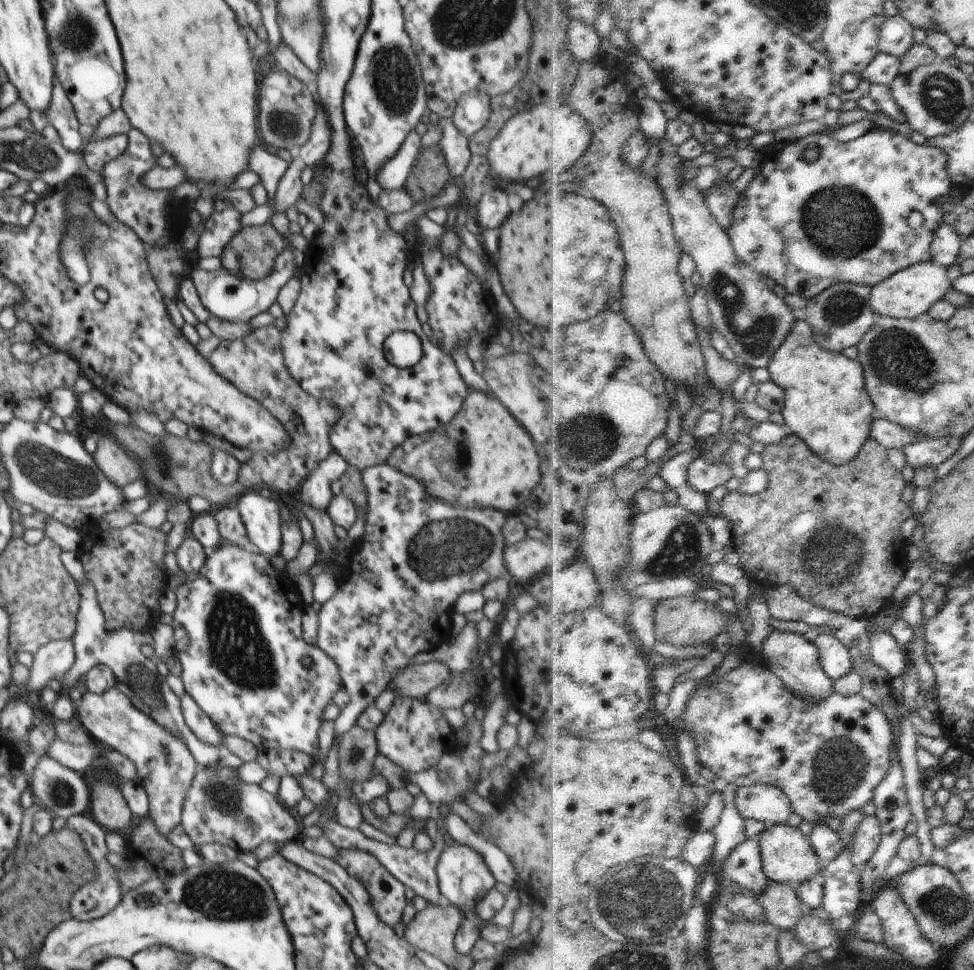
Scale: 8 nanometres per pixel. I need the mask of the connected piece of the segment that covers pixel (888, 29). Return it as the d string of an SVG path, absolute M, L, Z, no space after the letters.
M903 15L889 18L887 25L883 27L881 52L906 57L916 45L914 28L914 24Z

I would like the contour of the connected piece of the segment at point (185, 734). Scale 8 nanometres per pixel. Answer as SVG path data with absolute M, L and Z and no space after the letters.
M63 551L60 560L66 568L66 572L72 576L76 590L80 594L80 606L78 606L78 614L76 614L76 631L71 641L76 651L76 661L68 672L64 674L62 679L63 690L68 691L75 688L80 680L81 675L86 675L94 666L108 666L108 669L116 678L115 688L118 688L137 710L142 714L152 717L157 723L161 723L164 727L170 728L170 732L182 740L194 760L199 763L215 762L220 755L214 746L199 741L194 732L185 724L180 698L174 694L167 684L166 677L161 676L157 670L155 659L146 658L142 654L141 646L149 641L146 631L136 631L129 629L119 629L109 631L105 627L104 614L100 609L96 590L92 582L88 580L84 566L78 558L77 552Z

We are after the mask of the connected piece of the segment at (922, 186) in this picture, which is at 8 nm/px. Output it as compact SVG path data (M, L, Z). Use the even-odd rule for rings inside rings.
M872 128L864 136L849 143L842 143L830 135L812 133L797 141L788 142L776 158L762 163L749 188L745 193L741 194L742 200L740 200L736 212L734 212L734 224L728 228L727 232L735 244L738 257L742 262L750 264L759 274L772 277L777 284L783 285L788 293L804 296L811 302L818 298L820 294L832 288L832 286L840 283L857 283L876 287L887 282L892 276L902 270L907 270L910 266L914 266L914 264L932 262L934 260L931 249L935 242L936 234L939 233L940 228L944 225L944 216L946 216L946 212L943 210L944 204L953 200L951 196L955 183L950 170L948 170L948 164L950 164L948 152L944 152L942 148L936 148L920 142L916 144L912 138L900 134L894 128ZM812 144L816 144L821 149L821 155L815 162L806 160L806 150ZM914 211L919 211L925 218L924 223L918 229L912 228L910 222L908 222Z

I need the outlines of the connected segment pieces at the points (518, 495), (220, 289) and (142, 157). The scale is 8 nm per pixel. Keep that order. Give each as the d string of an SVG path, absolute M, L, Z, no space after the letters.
M469 390L460 411L452 421L449 422L449 425L443 425L436 430L431 431L428 434L424 435L414 435L410 436L405 442L402 442L400 446L396 446L396 449L393 451L393 454L388 458L386 464L390 464L396 470L400 470L400 472L404 472L404 474L408 474L408 476L412 476L412 478L418 478L422 484L424 484L424 490L428 490L428 494L430 496L434 496L434 498L438 498L438 500L442 500L442 502L446 502L446 504L460 504L462 508L466 506L466 508L496 508L500 510L500 512L506 510L508 512L512 512L512 510L516 509L518 504L523 505L524 500L528 499L530 496L530 492L534 491L536 488L536 484L540 481L541 478L541 469L540 469L540 458L538 454L538 448L535 443L532 441L530 434L526 432L526 430L522 427L522 424L514 418L514 415L510 414L508 410L495 398L495 396L488 396L488 394L484 394L484 392L478 392L478 390Z
M290 246L285 247L278 258L276 258L273 270L262 280L248 281L238 279L234 274L228 273L225 269L207 272L194 268L191 272L191 280L196 288L202 306L219 320L229 322L251 322L252 318L261 313L267 313L269 308L277 301L282 286L291 280L297 266L294 261L294 252Z
M131 128L126 136L128 138L126 151L108 162L100 173L108 193L106 204L118 221L132 228L146 246L164 244L169 239L172 241L175 235L172 236L170 232L171 221L176 211L180 211L184 204L172 198L172 189L148 190L142 184L142 176L157 165L157 158L150 150L148 138L140 130Z

